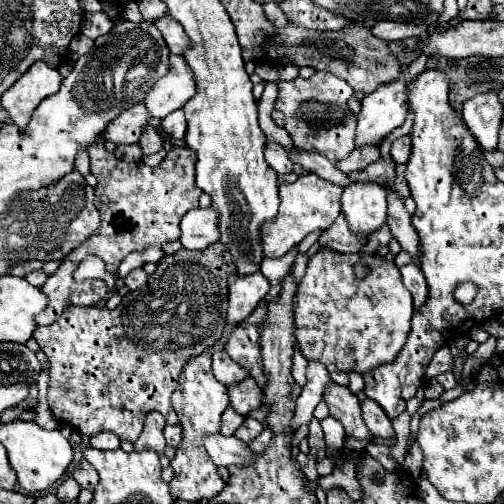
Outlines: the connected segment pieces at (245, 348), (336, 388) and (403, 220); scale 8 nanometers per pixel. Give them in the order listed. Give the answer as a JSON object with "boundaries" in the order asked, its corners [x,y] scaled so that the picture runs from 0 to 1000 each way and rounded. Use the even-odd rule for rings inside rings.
{"boundaries":[[[[520,595],[512,611],[484,639],[472,643],[472,651],[456,663],[456,675],[448,679],[448,698],[456,702],[456,710],[484,726],[520,770],[532,758],[516,702],[516,655],[532,623],[528,607],[528,595]]],[[[651,762],[643,794],[655,810],[655,825],[675,833],[675,841],[687,853],[687,865],[702,873],[738,873],[734,853],[722,845],[722,829],[714,821],[714,798],[710,790],[675,762]]],[[[774,377],[770,385],[770,440],[778,468],[794,480],[798,496],[813,504],[817,520],[833,524],[833,480],[829,480],[829,460],[821,456],[817,440],[813,440],[813,425],[806,421],[798,397],[786,389],[786,381]]]]}

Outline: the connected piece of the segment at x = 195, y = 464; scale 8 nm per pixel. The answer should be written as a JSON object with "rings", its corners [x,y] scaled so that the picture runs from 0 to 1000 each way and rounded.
{"rings":[[[401,698],[397,706],[385,706],[369,718],[361,746],[353,754],[353,770],[341,786],[341,802],[345,813],[357,821],[357,845],[365,849],[365,869],[349,893],[349,905],[337,917],[337,925],[345,929],[345,948],[337,952],[337,976],[349,992],[377,992],[377,996],[397,996],[401,988],[421,992],[429,980],[444,972],[448,956],[437,948],[421,909],[413,909],[413,897],[405,893],[405,869],[417,861],[437,861],[437,825],[452,810],[452,774],[421,742],[417,698]]]}

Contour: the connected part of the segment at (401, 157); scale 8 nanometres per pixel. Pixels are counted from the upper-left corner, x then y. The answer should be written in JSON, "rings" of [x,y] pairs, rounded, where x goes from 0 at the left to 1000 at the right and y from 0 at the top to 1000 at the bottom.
{"rings":[[[794,270],[782,286],[778,286],[778,317],[786,325],[806,325],[810,310],[813,310],[813,270]]]}

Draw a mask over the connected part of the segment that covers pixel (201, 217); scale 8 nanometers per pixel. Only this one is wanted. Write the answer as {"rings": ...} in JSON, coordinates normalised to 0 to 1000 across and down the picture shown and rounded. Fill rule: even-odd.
{"rings":[[[389,413],[365,425],[357,480],[369,496],[409,496],[417,484],[437,476],[433,421],[421,413]]]}

